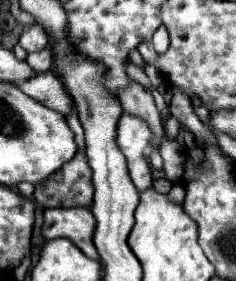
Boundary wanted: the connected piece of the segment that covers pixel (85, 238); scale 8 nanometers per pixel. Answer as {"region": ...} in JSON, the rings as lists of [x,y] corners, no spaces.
{"region":[[[47,208],[43,214],[41,234],[45,236],[45,240],[69,238],[85,256],[99,260],[99,254],[93,244],[93,232],[95,218],[87,208]]]}

